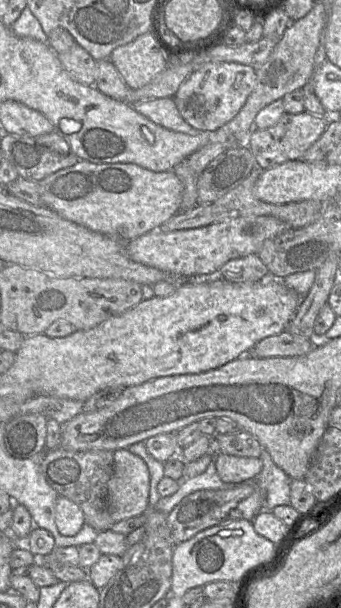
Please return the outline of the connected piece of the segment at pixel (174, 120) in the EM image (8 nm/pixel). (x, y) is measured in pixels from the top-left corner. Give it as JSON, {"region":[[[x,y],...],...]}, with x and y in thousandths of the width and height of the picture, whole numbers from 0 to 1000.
{"region":[[[510,160],[411,164],[384,171],[411,188],[487,212],[575,224],[592,217],[566,211],[531,191]]]}

